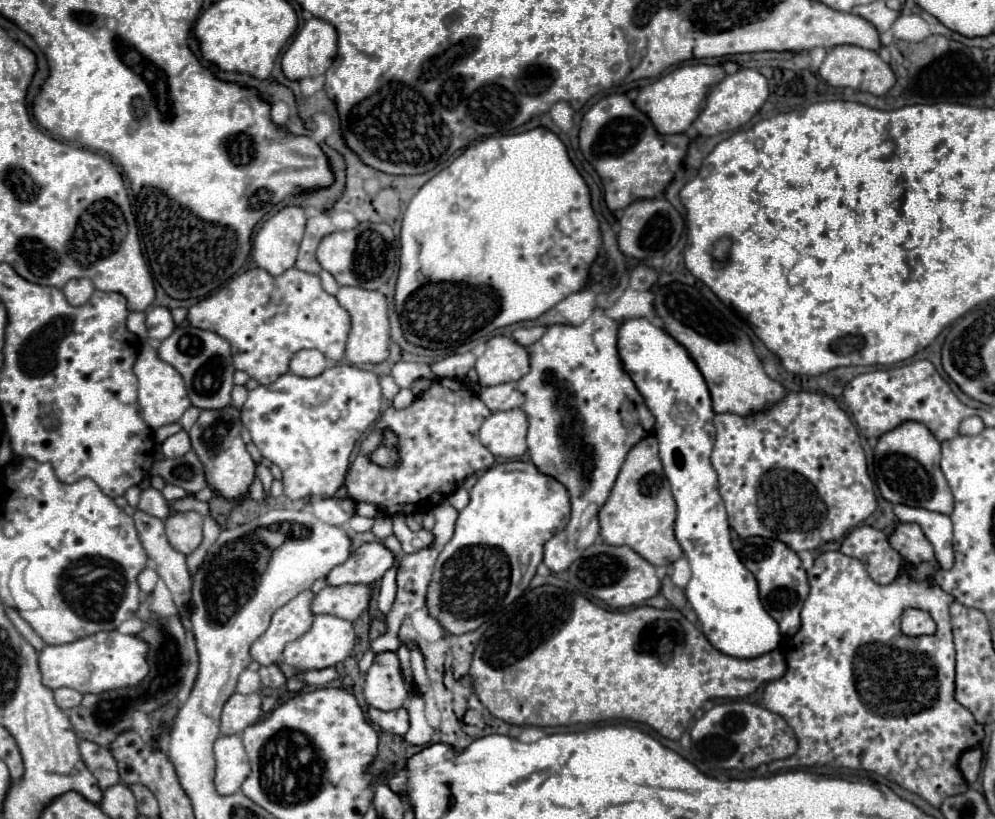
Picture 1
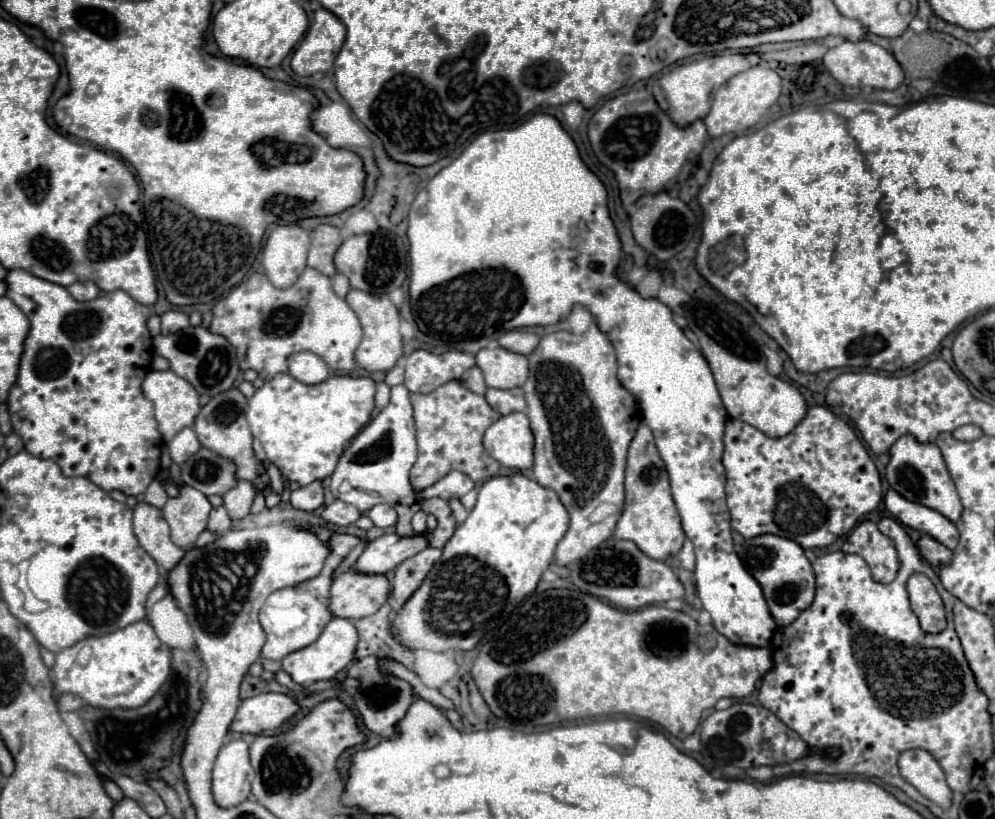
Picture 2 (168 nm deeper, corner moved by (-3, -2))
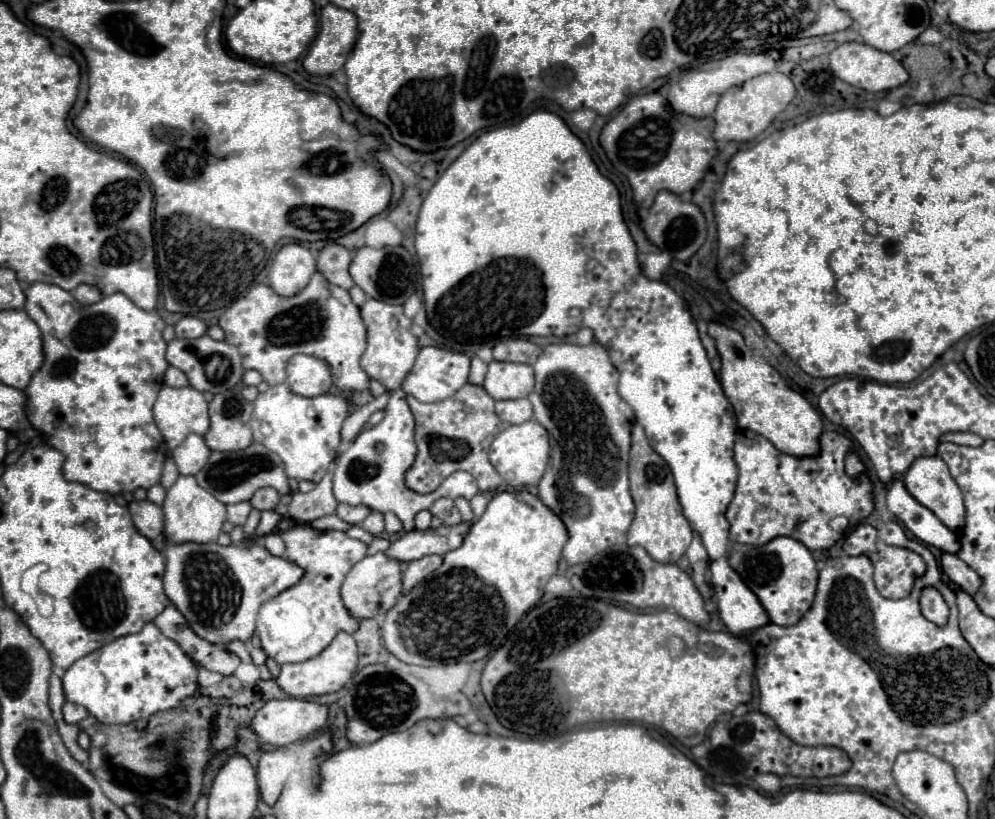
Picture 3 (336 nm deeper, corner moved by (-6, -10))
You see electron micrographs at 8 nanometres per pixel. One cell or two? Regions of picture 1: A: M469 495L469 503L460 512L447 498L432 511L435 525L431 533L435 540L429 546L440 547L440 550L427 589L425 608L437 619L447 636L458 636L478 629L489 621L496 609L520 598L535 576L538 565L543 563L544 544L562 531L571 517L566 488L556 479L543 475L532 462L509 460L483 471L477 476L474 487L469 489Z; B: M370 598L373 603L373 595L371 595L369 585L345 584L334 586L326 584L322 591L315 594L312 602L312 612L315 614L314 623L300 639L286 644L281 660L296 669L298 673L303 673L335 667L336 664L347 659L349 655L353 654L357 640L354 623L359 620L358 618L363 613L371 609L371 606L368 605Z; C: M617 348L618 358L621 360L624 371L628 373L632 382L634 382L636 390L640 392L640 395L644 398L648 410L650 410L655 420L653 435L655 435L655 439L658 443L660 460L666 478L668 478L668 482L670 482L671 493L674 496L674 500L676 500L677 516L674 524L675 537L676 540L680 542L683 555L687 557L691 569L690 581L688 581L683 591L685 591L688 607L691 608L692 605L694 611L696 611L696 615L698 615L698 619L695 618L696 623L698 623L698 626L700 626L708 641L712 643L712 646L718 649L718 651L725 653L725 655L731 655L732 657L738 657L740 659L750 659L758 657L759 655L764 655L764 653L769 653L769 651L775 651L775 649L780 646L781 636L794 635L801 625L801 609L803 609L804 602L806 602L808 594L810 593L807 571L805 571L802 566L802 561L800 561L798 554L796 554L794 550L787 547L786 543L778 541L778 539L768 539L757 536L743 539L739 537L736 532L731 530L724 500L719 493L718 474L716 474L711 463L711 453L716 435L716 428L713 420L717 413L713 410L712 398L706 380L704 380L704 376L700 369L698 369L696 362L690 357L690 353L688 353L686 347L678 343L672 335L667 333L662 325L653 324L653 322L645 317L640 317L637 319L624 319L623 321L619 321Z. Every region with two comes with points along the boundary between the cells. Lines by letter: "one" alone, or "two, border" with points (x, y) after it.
A: two, border (459, 512), (455, 520), (453, 534), (440, 547)
B: two, border (315, 615), (319, 613), (335, 614), (353, 623)
C: two, border (732, 531), (733, 549), (754, 577), (761, 605), (778, 625), (781, 635)

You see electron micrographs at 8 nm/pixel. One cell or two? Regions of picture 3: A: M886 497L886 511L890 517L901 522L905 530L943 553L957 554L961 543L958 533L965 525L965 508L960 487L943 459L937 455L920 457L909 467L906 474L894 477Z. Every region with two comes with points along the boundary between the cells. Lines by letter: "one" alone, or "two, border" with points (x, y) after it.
A: two, border (901, 476), (905, 488), (957, 534)

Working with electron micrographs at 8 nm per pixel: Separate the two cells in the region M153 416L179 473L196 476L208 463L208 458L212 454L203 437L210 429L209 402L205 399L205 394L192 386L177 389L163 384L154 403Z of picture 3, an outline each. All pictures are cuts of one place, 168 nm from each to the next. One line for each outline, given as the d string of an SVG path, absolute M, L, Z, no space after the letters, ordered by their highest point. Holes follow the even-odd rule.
M163 384L153 408L154 422L164 436L167 450L176 449L188 435L205 435L210 429L209 402L205 394L192 386L179 389Z
M198 434L188 435L176 449L169 452L179 473L187 476L196 476L208 463L211 454L212 450L206 445L203 435Z

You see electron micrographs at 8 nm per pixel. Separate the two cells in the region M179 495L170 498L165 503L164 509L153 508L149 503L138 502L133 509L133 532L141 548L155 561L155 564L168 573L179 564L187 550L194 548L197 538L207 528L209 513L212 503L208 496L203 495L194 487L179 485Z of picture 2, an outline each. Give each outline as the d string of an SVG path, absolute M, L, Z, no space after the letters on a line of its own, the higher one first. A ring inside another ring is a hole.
M179 485L179 489L179 495L168 499L162 511L169 525L173 544L190 550L207 528L212 503L209 502L208 496L194 487Z
M138 502L133 509L133 532L141 548L155 561L155 564L168 573L179 564L187 550L174 545L170 528L163 511L149 503Z

